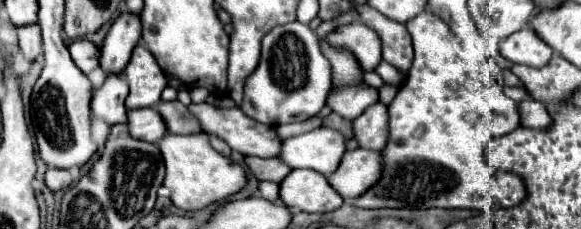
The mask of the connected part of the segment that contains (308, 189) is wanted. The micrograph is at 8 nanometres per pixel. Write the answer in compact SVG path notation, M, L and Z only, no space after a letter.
M293 169L281 181L281 201L287 207L305 213L327 213L343 205L339 193L329 185L325 175L313 169Z

